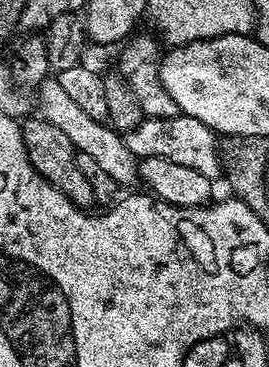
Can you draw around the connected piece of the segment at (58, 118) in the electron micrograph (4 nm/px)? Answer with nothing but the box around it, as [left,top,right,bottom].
[36,77,139,187]

